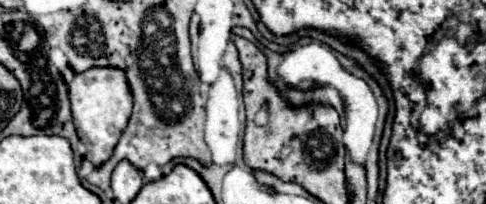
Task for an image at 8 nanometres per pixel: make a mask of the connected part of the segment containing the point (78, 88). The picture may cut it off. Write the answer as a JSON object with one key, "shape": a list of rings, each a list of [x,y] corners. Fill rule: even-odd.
{"shape":[[[92,67],[84,73],[76,73],[68,85],[68,91],[76,131],[88,147],[86,159],[92,165],[102,165],[106,159],[110,159],[112,149],[116,147],[132,113],[132,91],[126,73],[118,67]]]}

